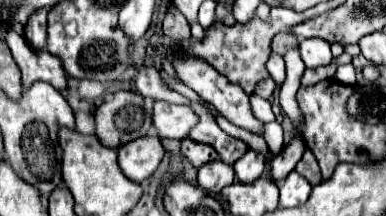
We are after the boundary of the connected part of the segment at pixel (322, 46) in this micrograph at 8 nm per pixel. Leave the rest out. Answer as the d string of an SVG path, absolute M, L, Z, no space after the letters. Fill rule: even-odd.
M305 39L301 45L301 59L305 61L307 67L321 67L321 65L331 65L333 63L333 53L331 45L323 39Z

